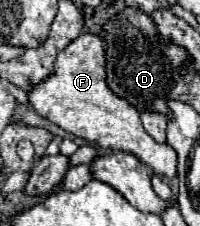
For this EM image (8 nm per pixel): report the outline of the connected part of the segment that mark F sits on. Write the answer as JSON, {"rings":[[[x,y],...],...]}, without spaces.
{"rings":[[[84,30],[72,44],[68,44],[56,58],[54,72],[40,84],[28,90],[28,104],[42,118],[58,124],[62,130],[100,144],[100,148],[126,150],[138,156],[158,176],[176,178],[178,156],[170,144],[160,144],[144,132],[140,112],[128,100],[116,96],[106,84],[104,72],[104,40],[100,34]]]}

